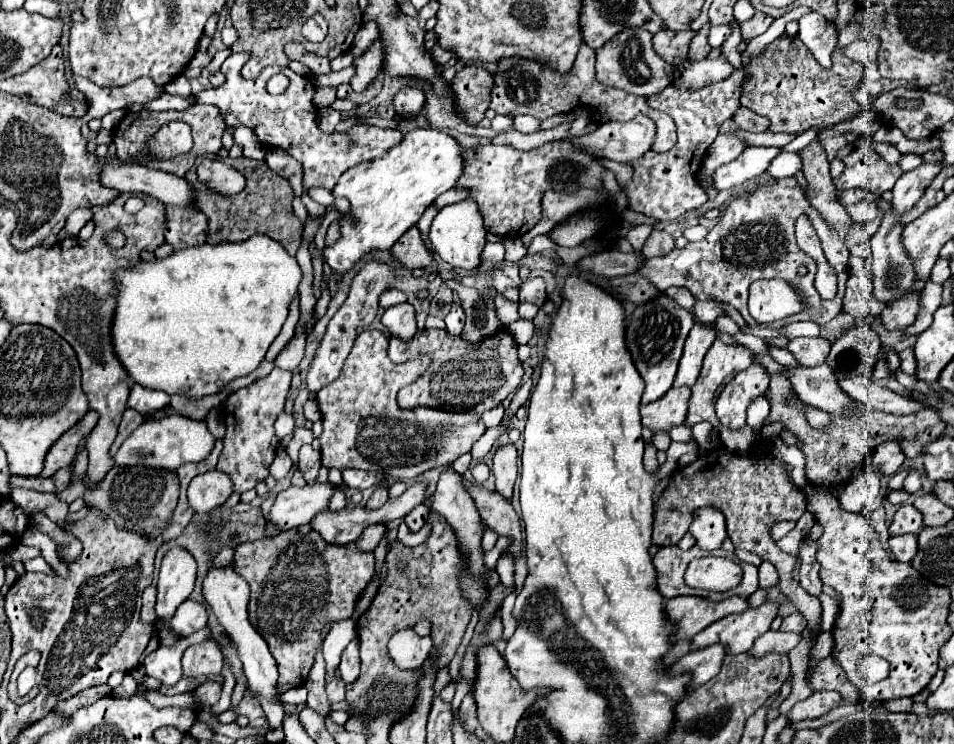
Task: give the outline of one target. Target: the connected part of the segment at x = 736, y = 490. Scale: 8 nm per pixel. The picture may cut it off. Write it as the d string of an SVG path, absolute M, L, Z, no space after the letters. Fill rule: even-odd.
M765 439L765 443L761 441L759 451L751 447L745 453L731 451L725 445L721 445L715 447L715 451L711 449L699 453L693 463L673 473L669 487L661 493L655 505L653 541L659 547L677 545L681 537L689 531L689 525L693 523L695 513L701 507L715 507L725 515L729 539L737 549L755 553L761 559L767 559L775 565L781 577L781 591L785 593L787 599L791 599L797 605L797 609L807 619L807 627L813 631L813 637L817 639L817 635L821 635L821 629L817 627L821 621L821 601L809 597L805 589L801 589L797 583L791 581L791 571L797 557L781 551L775 539L771 537L771 527L775 523L785 519L799 519L807 509L805 495L791 481L787 473L787 463L773 453L773 445Z

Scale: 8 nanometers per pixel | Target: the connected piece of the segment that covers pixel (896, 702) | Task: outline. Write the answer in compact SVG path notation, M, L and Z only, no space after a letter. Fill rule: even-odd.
M903 697L899 699L893 699L889 701L885 701L883 706L891 712L900 713L900 712L908 712L911 710L913 705L913 700L911 697Z

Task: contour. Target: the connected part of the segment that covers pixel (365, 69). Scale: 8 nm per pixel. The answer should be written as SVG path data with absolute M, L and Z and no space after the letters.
M379 39L369 47L369 51L353 61L357 67L357 75L351 79L353 91L365 91L367 85L377 77L381 69L381 43Z

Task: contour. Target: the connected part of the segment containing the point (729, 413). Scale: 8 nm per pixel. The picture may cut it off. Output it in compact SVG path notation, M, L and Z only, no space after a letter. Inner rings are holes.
M751 363L751 367L739 371L735 379L731 379L715 402L715 412L721 424L729 429L745 427L745 407L747 403L761 395L769 385L767 369L759 363Z

